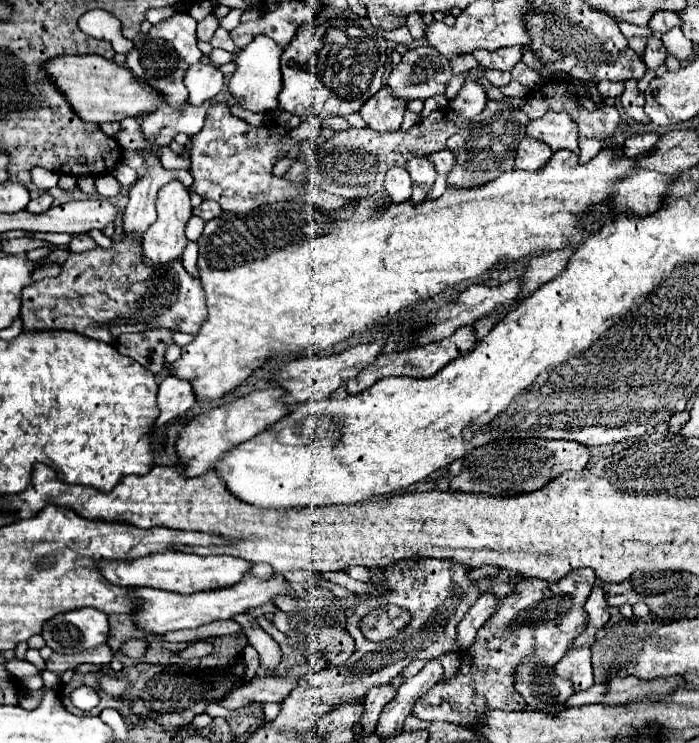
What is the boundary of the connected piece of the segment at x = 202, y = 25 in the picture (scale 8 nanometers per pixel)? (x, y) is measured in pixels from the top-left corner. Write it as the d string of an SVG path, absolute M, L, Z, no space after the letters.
M209 14L203 22L199 22L199 26L197 26L197 40L203 40L203 42L209 42L211 40L211 34L215 32L215 28L217 28L217 22L215 22L215 18Z

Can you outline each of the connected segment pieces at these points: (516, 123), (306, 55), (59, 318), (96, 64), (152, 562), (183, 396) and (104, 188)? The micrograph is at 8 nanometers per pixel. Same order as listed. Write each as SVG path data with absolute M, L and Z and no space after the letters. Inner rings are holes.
M513 108L495 112L487 118L479 116L477 120L469 122L461 132L453 134L447 140L447 148L457 156L453 170L447 174L447 184L457 188L473 188L487 184L497 176L513 170L517 144L525 138L527 124L529 124L527 114L523 110L513 110Z
M323 6L309 24L295 32L281 56L283 88L279 104L283 110L301 118L349 116L383 88L387 64L387 40L369 22L367 16L357 16L337 6Z
M129 238L115 240L111 248L97 246L93 252L69 254L63 264L63 270L55 278L43 278L35 284L29 284L23 290L23 332L43 332L43 330L69 330L83 336L89 336L99 342L113 344L123 332L145 332L149 328L173 328L179 332L197 334L207 320L207 304L203 286L191 278L181 262L169 264L165 268L149 268L141 262L141 246L133 244ZM169 280L175 286L175 292L169 300Z
M61 56L53 58L45 64L51 80L61 88L65 96L69 96L69 104L87 122L121 122L123 118L143 118L161 104L165 104L165 96L157 96L149 84L143 84L129 72L115 64L113 60L105 60L103 56Z
M167 550L161 554L129 560L129 562L103 562L101 572L103 576L119 586L149 586L149 588L163 588L171 592L191 594L199 590L217 590L237 584L247 572L251 570L251 564L247 560L235 558L235 556L197 556L197 554L185 554Z
M167 376L157 394L157 406L161 410L157 418L157 426L185 414L193 404L197 402L197 396L193 392L193 386L189 380L181 380L177 376Z
M111 174L93 176L93 179L99 195L106 198L116 196L121 190L120 183Z

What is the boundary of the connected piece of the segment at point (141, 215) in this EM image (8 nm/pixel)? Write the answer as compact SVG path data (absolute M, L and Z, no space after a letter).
M141 150L145 156L145 162L149 164L147 174L129 190L129 204L123 212L123 234L131 240L139 242L143 240L147 228L155 220L155 200L157 192L163 184L169 180L179 180L187 188L193 184L193 177L187 170L165 170L159 166L159 158L147 150Z

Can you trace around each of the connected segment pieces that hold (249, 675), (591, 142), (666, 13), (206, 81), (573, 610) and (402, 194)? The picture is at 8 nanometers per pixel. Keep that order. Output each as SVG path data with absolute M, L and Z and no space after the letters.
M248 644L244 649L243 658L246 663L246 672L243 676L243 683L250 682L256 675L260 665L259 654L254 647Z
M585 138L585 140L579 140L579 162L581 164L585 164L585 162L589 162L605 144L609 144L611 142L611 138L609 140L595 140L595 138Z
M659 10L649 20L649 28L653 32L661 32L661 34L669 32L671 28L675 28L679 24L681 24L681 14L679 12L673 12L673 10Z
M201 60L187 68L185 86L189 90L189 102L199 106L219 94L223 88L223 72L209 60Z
M579 568L577 572L569 572L569 576L561 578L559 582L545 584L545 580L521 580L519 588L515 594L509 598L501 600L497 604L497 612L479 628L475 644L465 652L465 660L461 662L459 672L453 678L443 679L438 684L425 692L417 704L413 704L413 716L421 720L445 720L445 722L455 722L455 724L465 724L471 726L479 716L485 712L499 708L499 710L525 710L525 700L523 696L515 690L515 672L517 666L523 662L527 656L535 656L537 662L545 660L547 666L555 666L561 656L567 652L571 642L585 630L587 626L587 612L585 612L585 600L593 588L595 574L591 568Z
M391 168L385 176L385 190L391 202L405 202L411 198L411 178L405 168Z

